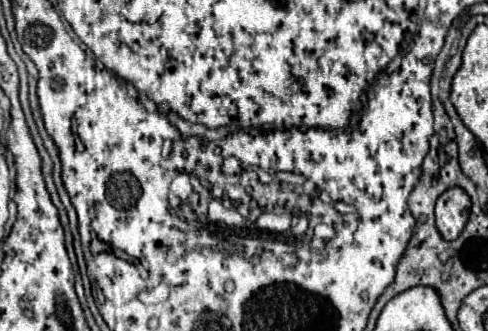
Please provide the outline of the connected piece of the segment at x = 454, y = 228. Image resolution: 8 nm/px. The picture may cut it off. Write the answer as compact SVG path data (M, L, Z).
M462 188L446 190L436 202L436 228L444 240L454 240L464 230L470 214L470 198Z

